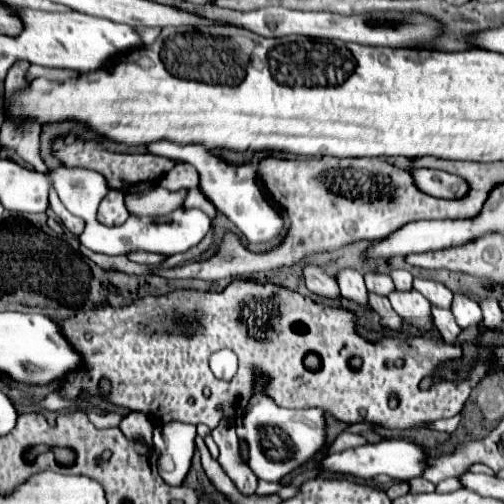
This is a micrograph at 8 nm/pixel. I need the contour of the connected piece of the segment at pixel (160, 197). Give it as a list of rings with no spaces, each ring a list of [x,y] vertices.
[[[155,187],[147,195],[137,197],[137,199],[127,195],[125,205],[127,205],[129,213],[139,215],[139,217],[143,217],[143,215],[167,215],[171,209],[177,209],[179,205],[183,205],[185,195],[187,195],[185,189],[181,189],[177,193],[171,193],[167,189]]]

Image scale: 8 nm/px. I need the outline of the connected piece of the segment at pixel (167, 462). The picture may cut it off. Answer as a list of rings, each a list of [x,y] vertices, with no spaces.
[[[179,421],[154,428],[153,446],[159,454],[158,471],[167,485],[179,486],[187,477],[195,453],[195,437],[195,425],[183,425]]]

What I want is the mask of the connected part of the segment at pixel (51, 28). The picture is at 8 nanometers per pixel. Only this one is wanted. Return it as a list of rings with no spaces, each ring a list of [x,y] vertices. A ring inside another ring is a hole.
[[[26,8],[17,9],[17,15],[24,24],[23,53],[19,53],[19,61],[29,61],[43,67],[73,69],[77,73],[89,73],[101,69],[115,55],[141,47],[141,39],[133,31],[133,27],[83,15],[77,11],[51,13],[51,11]]]

